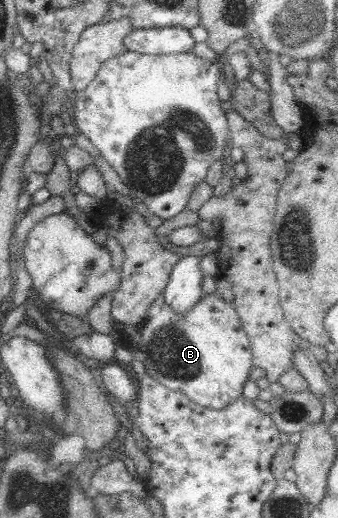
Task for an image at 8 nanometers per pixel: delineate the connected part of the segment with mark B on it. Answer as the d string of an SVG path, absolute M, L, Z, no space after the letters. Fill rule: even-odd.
M205 293L185 314L177 315L164 303L156 316L148 317L138 326L144 348L144 368L159 384L179 391L189 400L205 408L221 410L243 397L243 388L253 367L251 344L233 304L226 303L218 293Z

